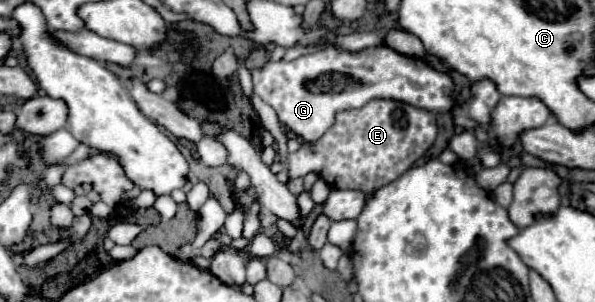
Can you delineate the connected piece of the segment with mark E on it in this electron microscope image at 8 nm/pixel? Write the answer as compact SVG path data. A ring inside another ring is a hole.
M374 99L362 109L340 111L334 125L316 141L306 141L288 157L288 177L316 173L332 189L374 193L408 171L434 143L438 133L434 113L404 101Z

